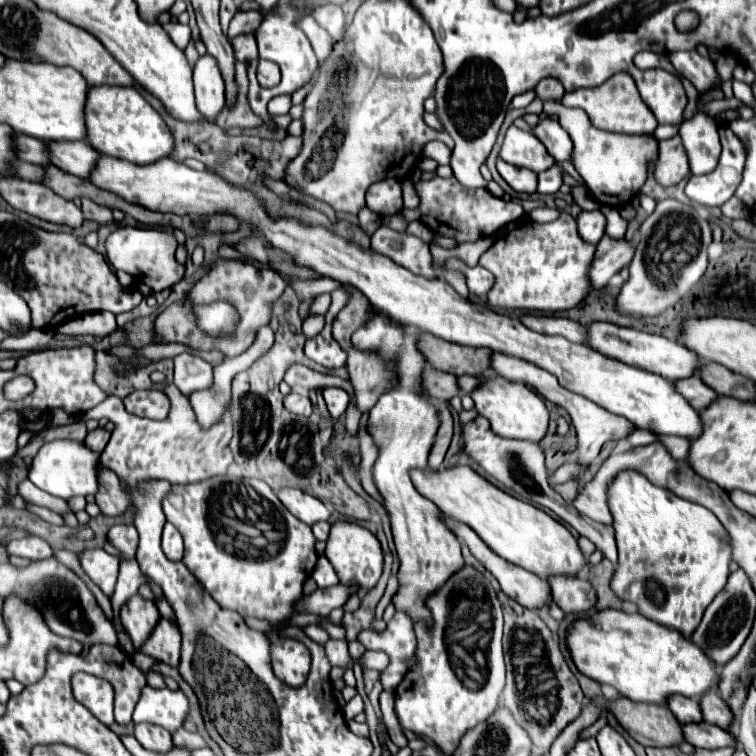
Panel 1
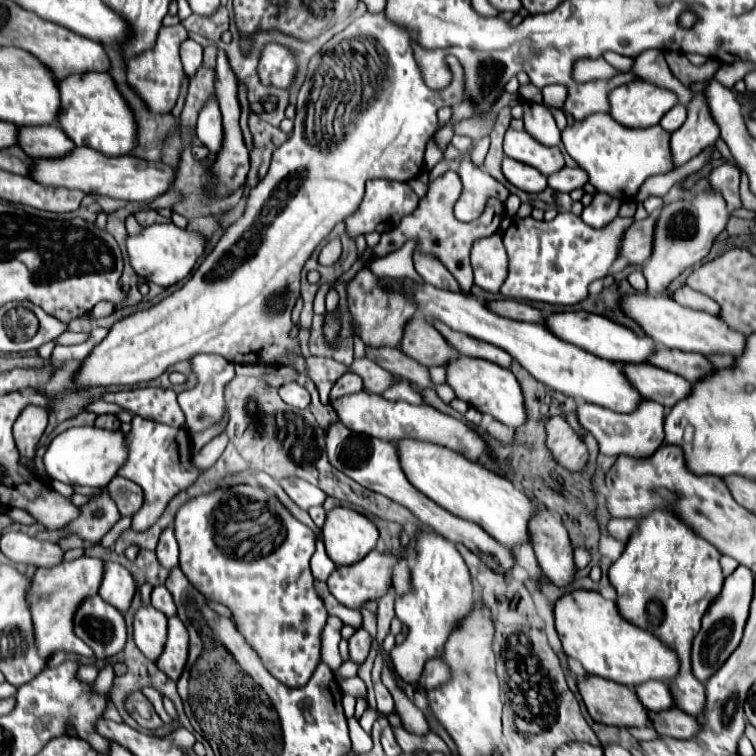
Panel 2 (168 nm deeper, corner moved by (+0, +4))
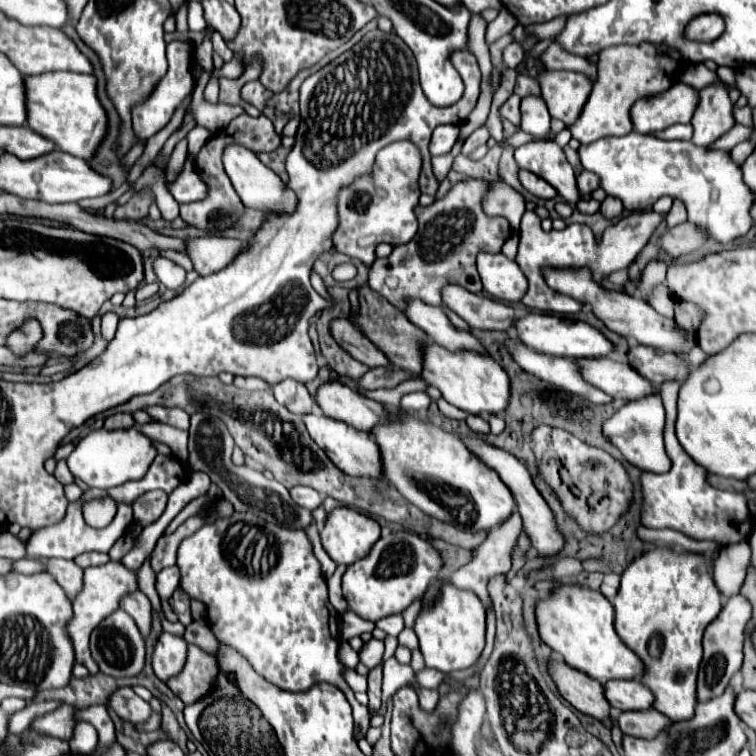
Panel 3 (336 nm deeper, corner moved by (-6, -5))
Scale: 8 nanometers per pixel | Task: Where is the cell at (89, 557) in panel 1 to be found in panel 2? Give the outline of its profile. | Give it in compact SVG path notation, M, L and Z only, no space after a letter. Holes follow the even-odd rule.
M105 562L99 596L117 610L127 612L133 594L135 594L135 582L131 572L117 562Z

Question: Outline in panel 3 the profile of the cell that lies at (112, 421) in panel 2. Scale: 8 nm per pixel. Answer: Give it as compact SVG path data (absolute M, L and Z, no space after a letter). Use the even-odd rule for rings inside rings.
M113 413L105 419L105 429L129 429L135 425L135 419L131 413Z

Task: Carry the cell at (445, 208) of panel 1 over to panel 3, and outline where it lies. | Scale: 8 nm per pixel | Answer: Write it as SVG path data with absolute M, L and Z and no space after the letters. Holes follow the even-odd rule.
M467 179L461 183L455 183L449 193L443 199L437 199L433 205L429 207L421 207L417 205L415 215L419 221L419 231L417 235L405 243L405 245L397 245L393 247L393 253L387 259L375 259L371 269L369 269L369 287L373 291L377 291L379 295L383 295L391 305L397 305L401 311L405 309L405 299L413 297L413 299L421 299L429 305L441 305L441 289L449 283L461 285L467 291L473 293L481 293L481 279L475 267L475 259L479 253L499 253L503 243L511 237L511 225L505 217L489 217L483 213L483 193L487 191L487 183L485 179Z

